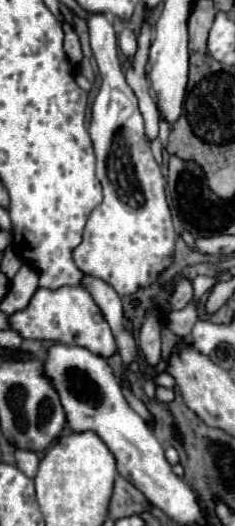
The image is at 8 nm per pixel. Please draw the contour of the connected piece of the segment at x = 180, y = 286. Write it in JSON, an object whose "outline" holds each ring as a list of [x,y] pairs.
{"outline":[[[181,277],[175,287],[173,287],[173,293],[169,297],[169,311],[177,311],[177,309],[183,309],[189,301],[193,299],[193,285],[187,277]]]}

